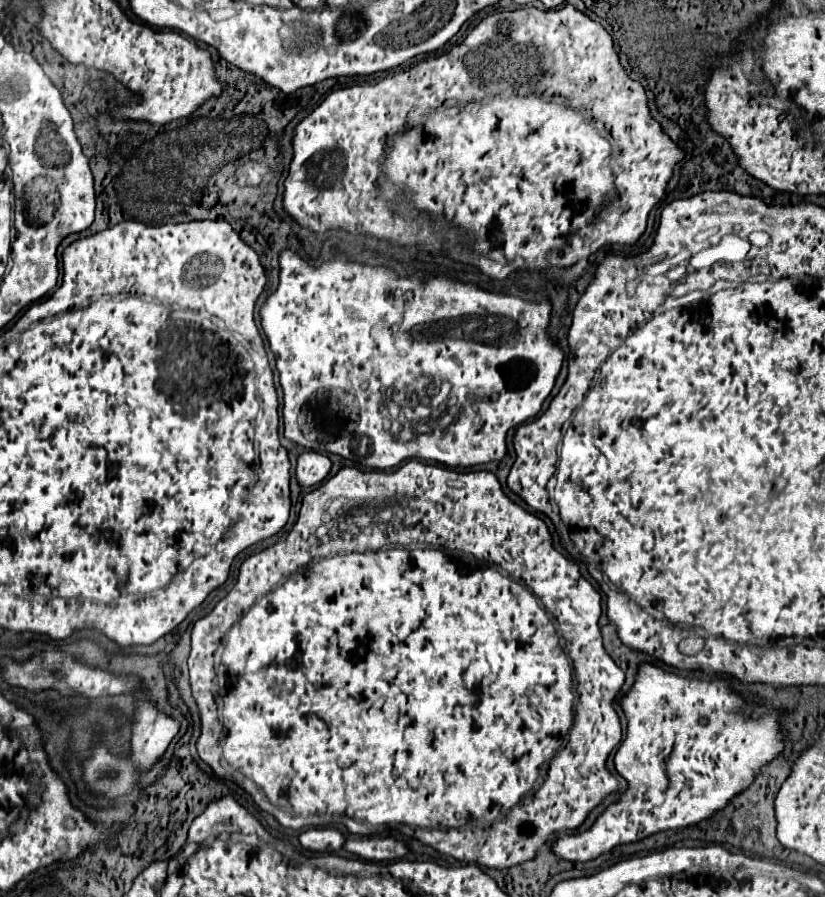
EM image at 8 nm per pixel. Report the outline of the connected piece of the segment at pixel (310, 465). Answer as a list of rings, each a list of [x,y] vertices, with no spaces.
[[[307,450],[297,458],[297,480],[301,486],[315,486],[319,484],[331,470],[331,460],[325,454]]]

